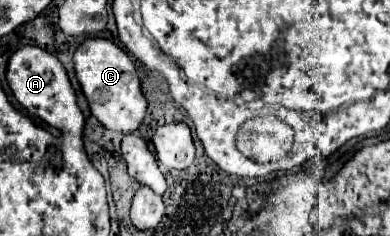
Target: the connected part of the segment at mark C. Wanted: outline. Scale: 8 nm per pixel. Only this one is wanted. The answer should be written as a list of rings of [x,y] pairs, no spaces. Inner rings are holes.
[[[85,38],[77,46],[73,62],[75,62],[77,80],[89,102],[91,114],[109,130],[123,132],[123,134],[137,130],[137,126],[145,118],[147,100],[141,92],[137,70],[131,58],[107,38]]]

